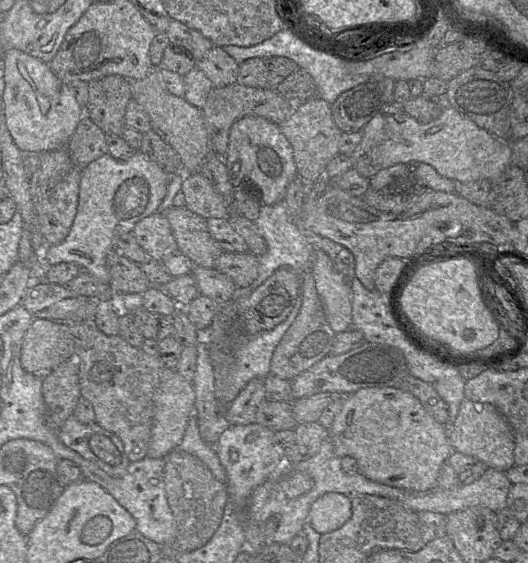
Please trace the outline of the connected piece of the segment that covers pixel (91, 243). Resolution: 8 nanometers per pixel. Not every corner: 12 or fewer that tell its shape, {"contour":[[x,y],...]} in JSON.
{"contour":[[141,151],[81,172],[77,213],[43,264],[109,284],[107,256],[158,211],[170,176]]}

